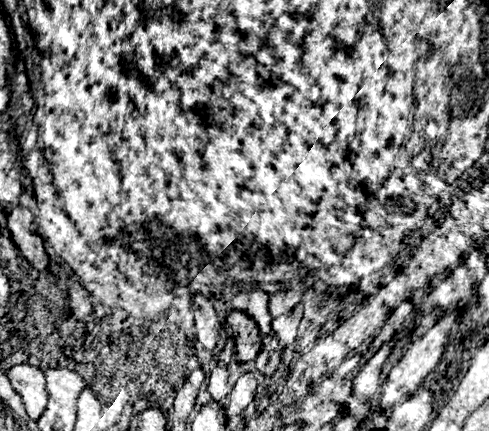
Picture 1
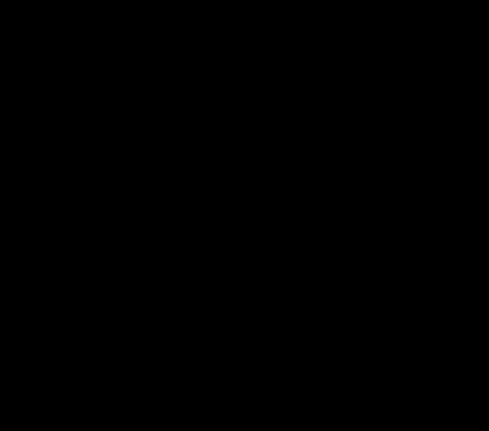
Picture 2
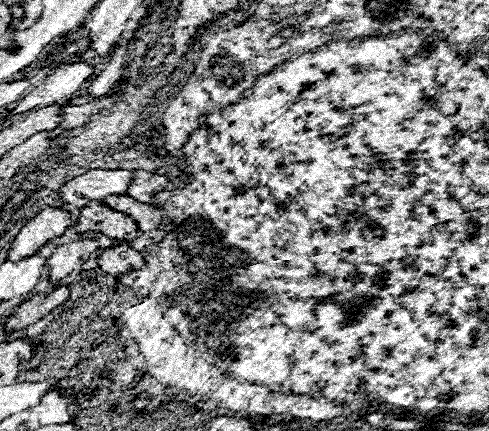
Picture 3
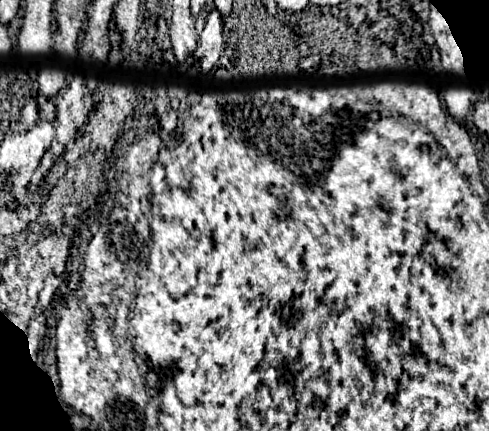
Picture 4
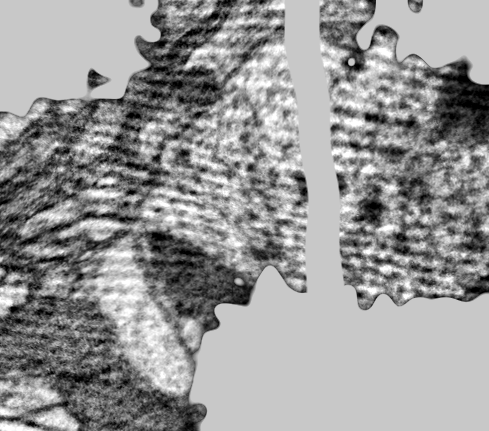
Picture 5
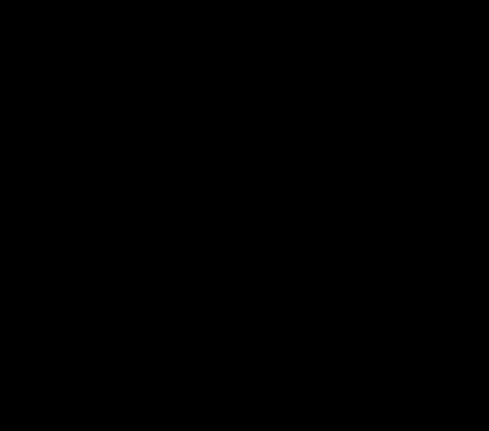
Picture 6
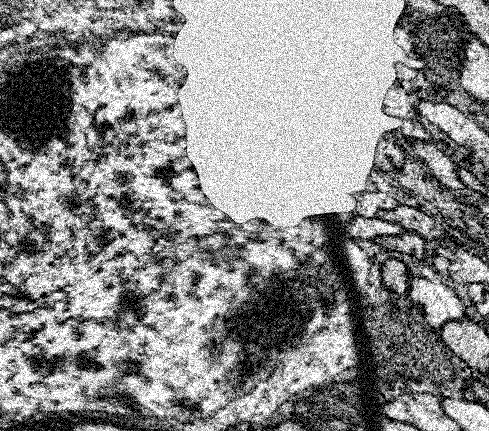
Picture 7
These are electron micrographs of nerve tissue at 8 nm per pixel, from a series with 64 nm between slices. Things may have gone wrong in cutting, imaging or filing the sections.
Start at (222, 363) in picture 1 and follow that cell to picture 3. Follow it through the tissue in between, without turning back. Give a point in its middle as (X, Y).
(72, 258)

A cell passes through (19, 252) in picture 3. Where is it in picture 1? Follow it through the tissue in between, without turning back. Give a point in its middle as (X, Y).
(245, 390)

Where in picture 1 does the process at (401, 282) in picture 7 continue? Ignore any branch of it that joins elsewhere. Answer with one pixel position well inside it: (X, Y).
(206, 323)

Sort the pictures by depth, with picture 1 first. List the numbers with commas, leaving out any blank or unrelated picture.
1, 3, 4, 5, 7

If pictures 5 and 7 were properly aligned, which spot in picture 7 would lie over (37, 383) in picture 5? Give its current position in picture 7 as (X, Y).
(402, 397)

